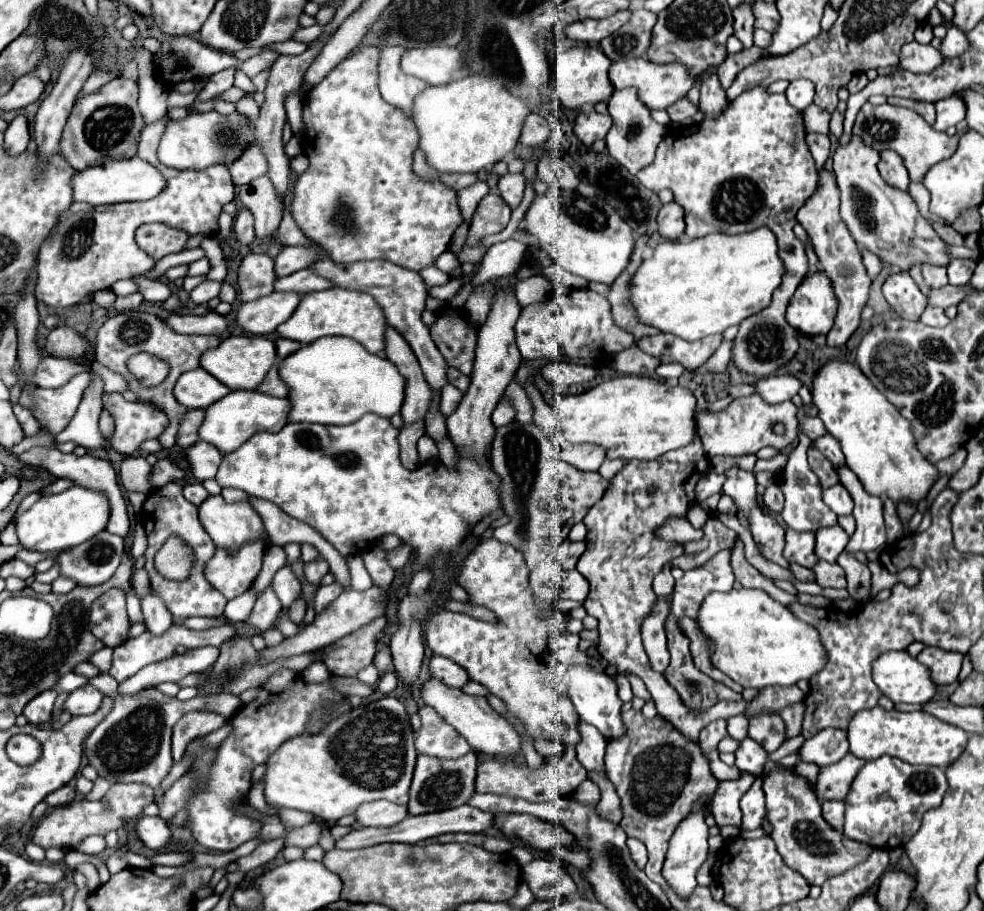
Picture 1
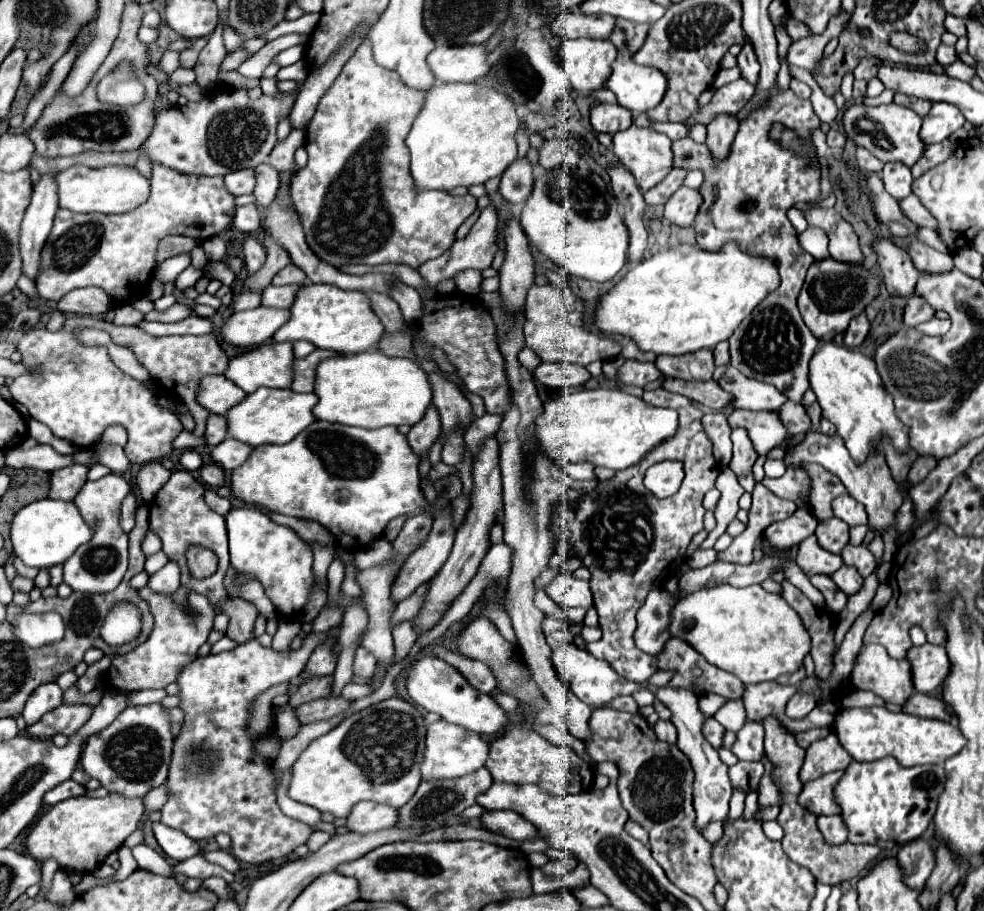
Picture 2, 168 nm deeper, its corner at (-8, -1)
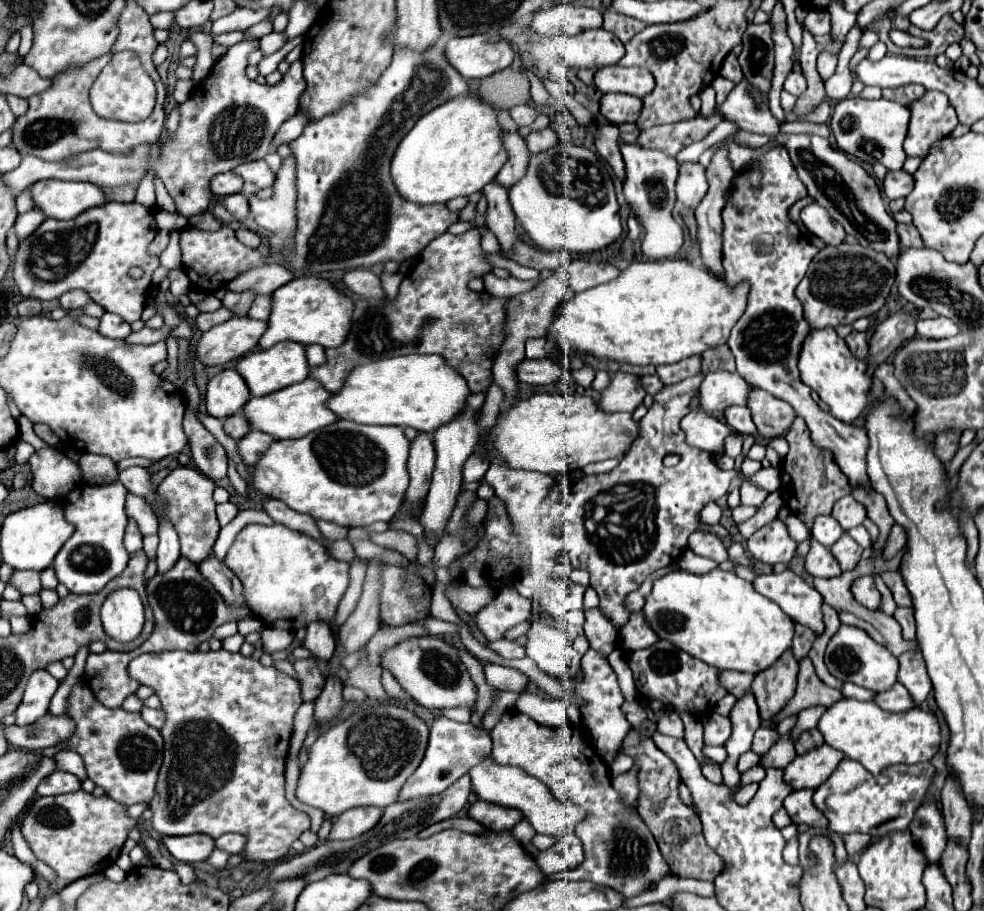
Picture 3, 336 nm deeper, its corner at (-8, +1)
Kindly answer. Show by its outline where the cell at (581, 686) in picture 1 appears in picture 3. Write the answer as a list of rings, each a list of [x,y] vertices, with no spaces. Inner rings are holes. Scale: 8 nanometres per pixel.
[[[533,622],[527,636],[529,636],[525,644],[527,656],[535,660],[545,674],[561,680],[583,678],[581,654],[569,642],[565,642],[563,630],[545,626],[541,622]]]

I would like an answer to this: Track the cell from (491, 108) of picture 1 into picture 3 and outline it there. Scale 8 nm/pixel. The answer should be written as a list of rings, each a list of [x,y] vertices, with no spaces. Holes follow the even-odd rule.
[[[475,94],[451,98],[429,114],[425,114],[401,140],[391,162],[391,176],[401,196],[417,204],[449,202],[457,196],[481,192],[487,182],[493,182],[495,174],[503,168],[503,162],[507,162],[507,150],[503,150],[503,128],[497,120],[497,114],[499,112],[491,104],[483,102]]]

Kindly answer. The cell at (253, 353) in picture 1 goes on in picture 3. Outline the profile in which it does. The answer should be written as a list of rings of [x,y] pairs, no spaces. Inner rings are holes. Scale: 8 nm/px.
[[[279,342],[269,350],[257,350],[247,356],[243,356],[235,370],[241,374],[241,378],[247,382],[251,396],[265,396],[275,390],[287,388],[291,384],[299,384],[307,378],[309,364],[305,360],[305,346],[299,346],[299,342]]]

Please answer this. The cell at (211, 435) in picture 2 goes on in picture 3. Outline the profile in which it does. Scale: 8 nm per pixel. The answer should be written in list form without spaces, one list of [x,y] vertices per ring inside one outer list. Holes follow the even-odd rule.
[[[233,414],[233,416],[223,420],[223,430],[225,430],[227,436],[239,440],[239,438],[243,438],[249,432],[249,424],[243,418],[243,414]]]

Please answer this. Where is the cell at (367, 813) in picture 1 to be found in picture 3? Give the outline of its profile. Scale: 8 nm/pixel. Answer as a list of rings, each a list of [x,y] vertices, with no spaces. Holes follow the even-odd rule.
[[[375,806],[351,808],[351,810],[343,812],[337,818],[329,838],[331,840],[351,840],[351,838],[357,838],[359,834],[365,834],[367,830],[375,828],[381,816],[383,816],[383,810],[375,808]]]

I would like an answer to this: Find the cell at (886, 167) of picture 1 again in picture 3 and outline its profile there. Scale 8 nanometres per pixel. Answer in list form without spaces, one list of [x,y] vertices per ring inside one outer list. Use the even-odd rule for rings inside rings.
[[[889,170],[883,178],[883,190],[889,200],[907,198],[907,194],[913,190],[913,176],[905,170]]]

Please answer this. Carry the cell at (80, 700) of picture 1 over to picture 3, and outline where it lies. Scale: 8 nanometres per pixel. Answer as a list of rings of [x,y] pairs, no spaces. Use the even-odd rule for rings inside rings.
[[[45,714],[31,726],[7,726],[5,730],[5,738],[9,744],[31,752],[41,752],[49,746],[55,746],[71,734],[75,734],[75,722],[67,714]]]

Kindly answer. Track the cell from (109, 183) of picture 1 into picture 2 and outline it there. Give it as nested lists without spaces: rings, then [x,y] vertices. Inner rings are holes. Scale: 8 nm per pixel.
[[[83,166],[69,168],[55,176],[57,182],[57,196],[59,196],[59,208],[71,210],[71,212],[103,212],[103,214],[123,214],[139,204],[143,204],[149,196],[151,184],[147,178],[143,178],[135,168],[123,168],[123,166],[107,166],[99,170],[89,170]]]

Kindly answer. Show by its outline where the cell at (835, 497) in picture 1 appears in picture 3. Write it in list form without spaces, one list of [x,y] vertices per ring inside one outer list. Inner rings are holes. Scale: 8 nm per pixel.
[[[851,494],[839,498],[839,502],[835,502],[831,516],[843,526],[843,530],[851,530],[859,524],[863,524],[863,520],[867,518],[867,510],[861,502],[857,502]]]

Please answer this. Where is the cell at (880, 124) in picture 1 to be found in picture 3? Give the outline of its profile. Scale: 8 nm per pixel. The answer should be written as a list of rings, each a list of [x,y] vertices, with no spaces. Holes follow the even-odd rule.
[[[849,96],[835,106],[831,116],[831,130],[839,150],[869,164],[881,162],[887,170],[901,170],[907,158],[903,142],[909,126],[909,116],[911,110],[907,106],[899,106],[891,100],[863,100],[859,96]]]

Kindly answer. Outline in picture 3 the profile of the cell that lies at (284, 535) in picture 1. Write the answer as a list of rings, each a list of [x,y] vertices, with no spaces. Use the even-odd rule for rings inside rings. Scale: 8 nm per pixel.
[[[303,702],[295,714],[295,730],[293,730],[291,744],[289,744],[289,756],[293,756],[293,758],[299,754],[299,748],[301,748],[301,744],[307,736],[307,730],[313,722],[313,712],[315,712],[313,706],[315,706],[313,702]]]

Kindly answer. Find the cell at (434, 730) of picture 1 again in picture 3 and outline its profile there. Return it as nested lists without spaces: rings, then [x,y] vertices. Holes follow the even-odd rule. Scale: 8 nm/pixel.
[[[435,718],[431,732],[429,732],[429,744],[425,750],[425,758],[419,764],[419,768],[411,774],[411,778],[401,788],[399,800],[411,800],[421,796],[431,796],[443,792],[447,786],[451,786],[461,776],[469,774],[471,766],[479,766],[483,758],[489,758],[491,754],[491,736],[485,728],[475,726],[471,722],[461,724],[447,718]]]

